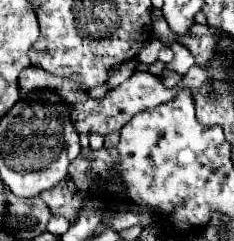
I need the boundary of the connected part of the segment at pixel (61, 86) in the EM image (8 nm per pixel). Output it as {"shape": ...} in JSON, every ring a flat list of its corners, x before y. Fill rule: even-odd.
{"shape":[[193,65,193,67,189,69,189,73,183,77,183,81,181,81,175,89,165,89,165,87,161,85,159,77,157,77,157,75,151,75,149,71,135,71,125,83,121,83,117,89,109,91,109,93,105,95,105,99,95,101,95,99,91,99,91,97,87,95,87,91,79,89,79,85,77,85,75,81,55,77,55,75,43,71,43,69,37,69,37,67,27,67,27,69,19,75,19,93,21,93,21,97,25,97,27,93,31,93,31,91,35,91,35,89,55,89,55,91,59,91,61,97,65,97,69,103,73,103,73,123,75,123,75,127,77,127,79,133,91,133,91,131,95,131,95,133,107,135,107,133,113,133,113,131,121,131,123,125,125,125,133,115,137,115,139,111,151,109,151,107,157,107,157,105,161,105,161,103,171,101,171,99,177,95,177,91,181,91,181,89,185,89,185,87,189,87,189,89,195,91,195,89,199,89,203,83,209,83,209,79,207,79,207,69,197,67,197,65]]}

